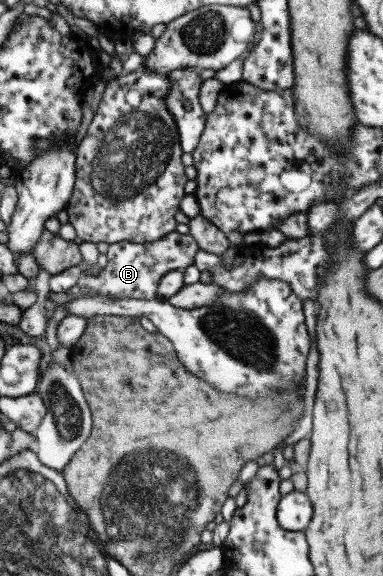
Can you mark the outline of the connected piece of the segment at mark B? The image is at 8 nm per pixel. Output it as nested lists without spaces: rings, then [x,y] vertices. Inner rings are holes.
[[[171,231],[156,241],[117,241],[109,245],[106,267],[102,268],[98,275],[83,274],[77,285],[84,295],[99,293],[100,296],[118,299],[157,299],[157,289],[162,277],[169,271],[184,271],[186,267],[194,265],[198,250],[199,247],[190,234],[180,234],[177,231]]]

